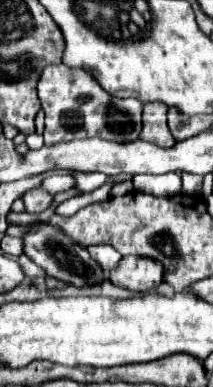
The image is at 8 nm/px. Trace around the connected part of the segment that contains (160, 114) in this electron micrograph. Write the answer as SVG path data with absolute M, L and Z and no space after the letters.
M160 102L144 104L144 128L140 134L142 140L158 144L162 148L168 148L176 142L168 130L168 124L166 124L166 110L168 108Z

